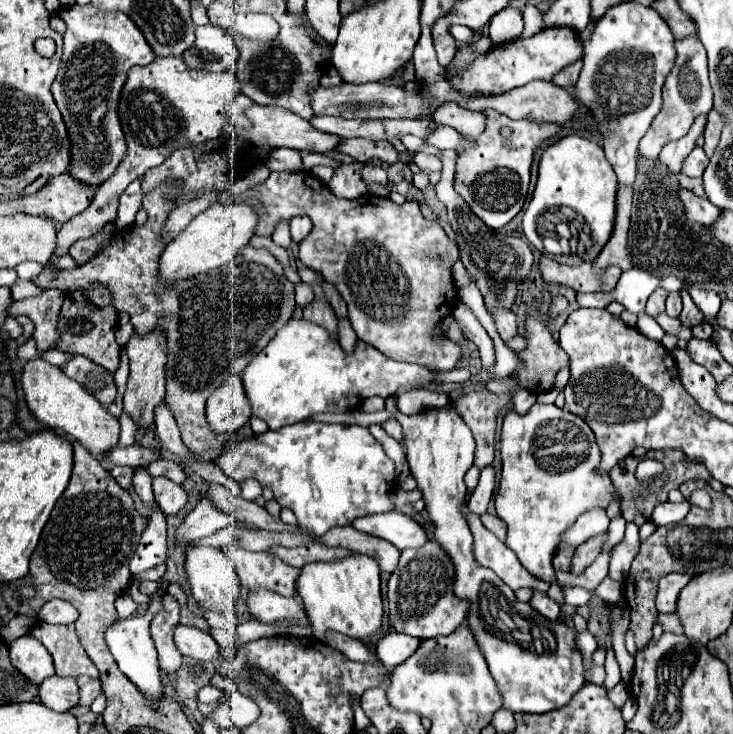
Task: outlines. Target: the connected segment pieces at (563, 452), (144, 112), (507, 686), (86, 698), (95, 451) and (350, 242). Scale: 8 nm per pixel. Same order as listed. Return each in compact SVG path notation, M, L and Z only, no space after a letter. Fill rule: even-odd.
M534 404L526 414L518 414L510 410L504 416L502 426L502 478L496 496L496 514L506 524L506 546L518 556L520 564L540 580L552 582L554 568L552 558L556 554L556 542L560 542L560 534L576 522L576 518L592 508L602 506L606 508L614 498L622 500L616 488L610 482L610 476L596 474L596 466L600 462L600 450L594 440L594 432L590 426L554 404Z
M156 58L154 62L150 62L148 66L134 66L128 74L126 86L122 90L120 96L120 122L122 122L122 130L126 134L126 142L128 142L128 154L122 160L122 164L118 166L118 170L114 172L114 176L110 180L106 180L98 192L96 198L92 198L92 204L88 206L88 210L76 214L76 218L72 218L68 224L62 224L60 232L58 232L58 242L56 242L56 250L54 256L60 256L60 238L64 244L72 244L76 240L82 238L90 238L94 234L98 234L108 222L116 220L116 210L118 210L118 198L120 194L126 190L126 186L144 176L146 170L160 166L174 150L184 148L184 146L194 146L194 144L202 144L206 140L214 140L220 138L220 134L230 126L230 118L228 118L228 106L232 104L232 100L240 94L240 80L236 78L236 68L228 70L228 72L204 72L204 70L192 70L184 64L182 58Z
M395 397L385 400L386 408L402 426L406 456L410 472L424 494L426 510L434 522L434 540L448 552L456 568L454 592L472 602L468 612L468 626L472 628L492 678L504 698L504 708L512 712L550 712L566 706L572 696L584 686L582 656L574 646L574 628L562 622L542 618L532 606L518 602L514 592L488 568L476 564L472 556L472 532L460 512L466 498L464 474L472 466L474 438L466 422L452 410L452 406L430 408L422 414L400 414Z
M80 676L78 686L80 686L80 704L82 706L90 706L96 700L96 696L102 694L102 682L90 676Z
M42 358L26 362L20 376L20 386L24 390L28 408L38 418L38 422L70 434L98 460L102 460L114 446L118 446L118 418L114 418L92 394L88 394L88 390L84 390L76 380L68 378L58 366L52 366Z
M272 172L264 184L250 188L248 196L260 198L264 204L264 208L258 210L260 222L256 234L264 234L264 230L268 230L268 212L272 202L276 202L274 208L288 208L290 204L296 204L302 208L304 214L310 216L312 232L298 244L298 258L304 266L312 268L338 288L348 304L348 318L360 340L372 344L376 350L384 352L392 360L420 364L430 370L456 368L462 358L462 348L456 342L442 338L438 334L438 326L448 314L452 314L452 306L456 306L458 302L456 286L452 282L452 276L448 274L448 266L454 266L454 262L458 260L458 248L434 220L424 220L416 200L394 204L390 198L380 198L374 194L364 194L356 200L342 200L336 198L318 178L310 174L306 176L306 172ZM432 252L438 252L444 262L436 262L432 258Z

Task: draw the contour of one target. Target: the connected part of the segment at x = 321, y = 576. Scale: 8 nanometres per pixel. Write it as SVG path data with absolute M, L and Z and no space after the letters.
M350 554L332 562L306 564L300 568L296 590L304 602L316 638L322 638L326 630L336 630L356 640L368 640L382 624L380 568L376 566L376 560L366 554Z

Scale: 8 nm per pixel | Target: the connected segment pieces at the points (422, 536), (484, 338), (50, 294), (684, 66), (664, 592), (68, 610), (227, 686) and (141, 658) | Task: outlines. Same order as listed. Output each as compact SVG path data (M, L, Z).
M398 512L364 516L354 520L352 526L364 534L372 534L388 540L398 550L420 548L428 540L428 532L414 518Z
M458 302L458 306L454 308L454 318L460 322L462 330L466 332L466 338L472 340L478 350L480 350L480 360L482 360L482 368L492 370L496 364L496 354L494 354L494 342L488 336L488 332L484 330L484 326L474 318L474 314L462 304Z
M46 290L36 298L26 298L14 302L10 312L12 316L26 314L34 322L34 340L38 352L44 354L58 344L58 314L64 302L64 292L60 290Z
M698 36L676 40L676 50L678 50L678 56L676 56L674 68L662 86L662 108L652 120L652 126L640 140L640 148L638 148L640 154L650 160L658 158L666 142L682 138L690 130L698 114L712 110L712 88L708 82L708 58L706 58L706 50L702 42L698 40Z
M668 574L668 576L660 578L658 598L656 598L658 612L674 612L678 594L690 580L692 580L692 576L688 576L688 574Z
M50 600L38 612L40 622L48 624L72 624L78 618L78 610L64 600Z
M212 676L210 684L212 684L212 686L216 686L216 688L220 688L220 690L224 692L224 696L228 696L230 692L236 692L236 690L238 690L238 688L236 688L236 684L234 684L234 682L230 684L230 680L228 680L228 678L224 678L224 676Z
M164 592L152 596L150 606L148 606L144 616L134 616L134 618L118 620L106 632L106 644L108 644L110 652L112 652L118 668L140 690L140 694L146 698L146 702L148 702L148 706L152 710L158 710L160 698L164 698L164 684L162 684L162 678L160 678L158 656L156 656L156 648L154 648L154 642L152 642L152 636L150 636L150 622L162 610L162 596L164 596Z

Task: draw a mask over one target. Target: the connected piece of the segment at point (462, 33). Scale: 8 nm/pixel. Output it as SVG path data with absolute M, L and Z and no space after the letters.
M452 25L450 33L457 42L459 41L467 44L474 42L474 32L466 26Z

